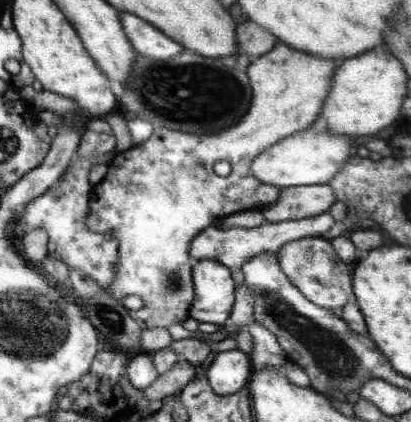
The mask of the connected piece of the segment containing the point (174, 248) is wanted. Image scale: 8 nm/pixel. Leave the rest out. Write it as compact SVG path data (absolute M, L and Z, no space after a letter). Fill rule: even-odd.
M277 41L272 49L243 69L251 88L251 101L236 124L210 134L190 134L156 126L145 142L117 154L112 153L103 179L91 187L86 228L90 232L113 236L119 242L114 281L101 289L116 303L121 303L122 298L130 295L140 298L142 307L128 311L128 315L141 329L166 329L170 324L181 324L188 317L190 302L194 300L189 242L201 230L210 227L216 218L223 219L242 211L258 211L277 200L282 188L256 180L249 171L249 164L278 140L290 136L292 132L304 131L316 120L325 98L329 96L332 75L341 61L317 57ZM220 160L226 160L230 165L230 172L225 178L212 171L214 162Z

